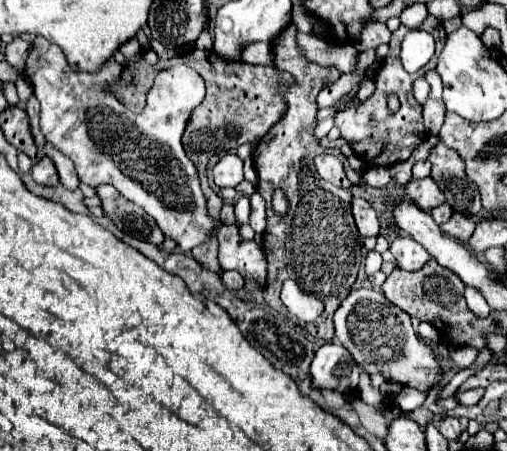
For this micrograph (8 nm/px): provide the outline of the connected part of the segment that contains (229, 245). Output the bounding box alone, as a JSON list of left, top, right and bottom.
[24,36,268,292]

